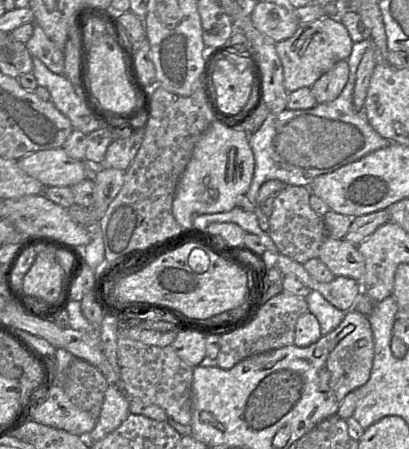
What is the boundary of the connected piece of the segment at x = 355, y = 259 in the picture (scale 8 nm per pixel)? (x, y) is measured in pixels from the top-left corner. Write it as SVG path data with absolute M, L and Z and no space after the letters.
M329 237L323 241L319 248L320 259L335 277L348 277L361 281L365 271L365 261L358 252L357 245L341 239Z

